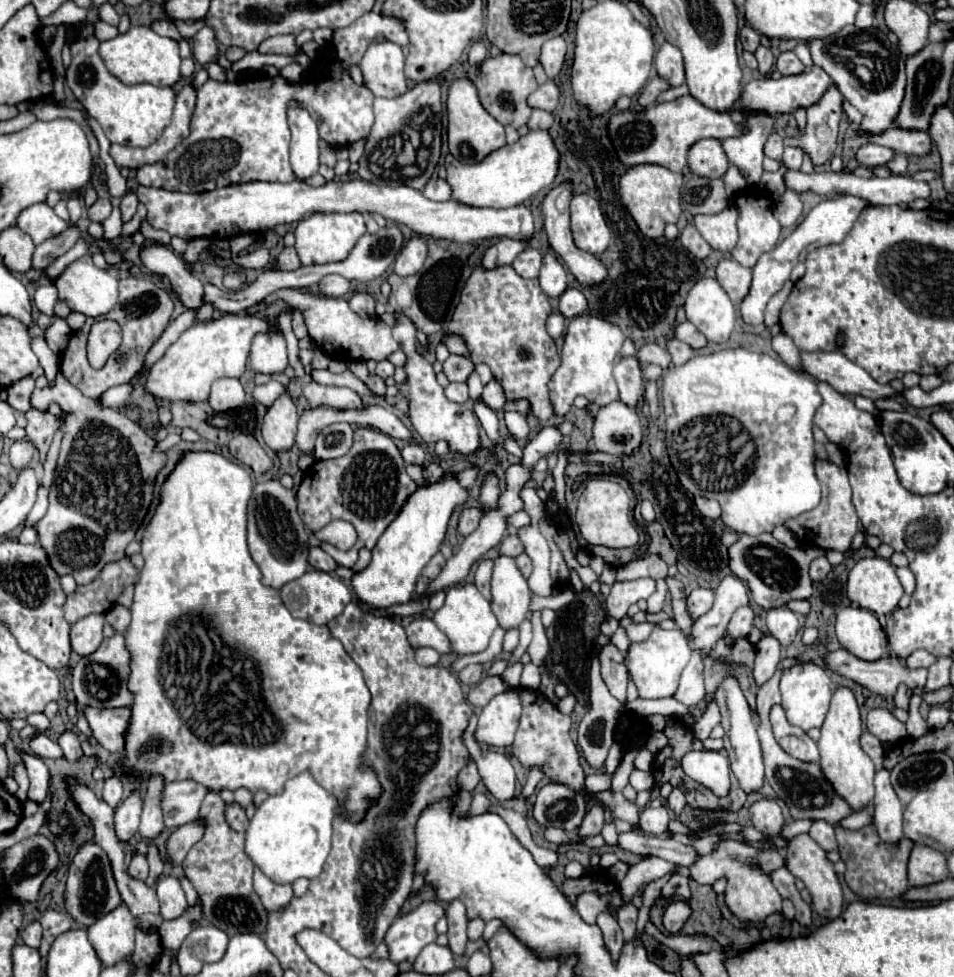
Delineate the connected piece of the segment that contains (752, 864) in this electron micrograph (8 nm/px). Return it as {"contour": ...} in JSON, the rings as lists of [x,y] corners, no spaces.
{"contour":[[[723,840],[713,850],[713,856],[703,856],[691,866],[691,878],[699,884],[713,884],[717,878],[727,878],[725,904],[733,912],[733,916],[743,922],[763,922],[769,914],[781,914],[781,896],[769,880],[769,874],[781,866],[783,858],[775,848],[761,850],[745,842]]]}

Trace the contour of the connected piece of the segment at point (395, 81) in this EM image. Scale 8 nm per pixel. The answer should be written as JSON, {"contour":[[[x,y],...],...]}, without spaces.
{"contour":[[[393,42],[371,44],[359,62],[365,86],[383,98],[397,98],[407,92],[407,78],[403,74],[403,50]]]}

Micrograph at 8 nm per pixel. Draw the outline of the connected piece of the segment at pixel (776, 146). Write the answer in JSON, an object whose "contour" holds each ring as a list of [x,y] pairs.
{"contour":[[[773,132],[769,136],[769,140],[765,142],[765,156],[781,160],[781,156],[783,156],[783,138],[777,132]]]}

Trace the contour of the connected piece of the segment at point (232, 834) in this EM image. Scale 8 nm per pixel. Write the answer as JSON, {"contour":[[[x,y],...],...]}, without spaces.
{"contour":[[[209,792],[203,800],[199,820],[203,820],[205,834],[191,846],[183,870],[187,880],[199,894],[205,922],[225,930],[229,936],[235,934],[265,934],[267,910],[253,890],[253,862],[243,852],[245,834],[235,832],[225,820],[225,802],[217,792]]]}

